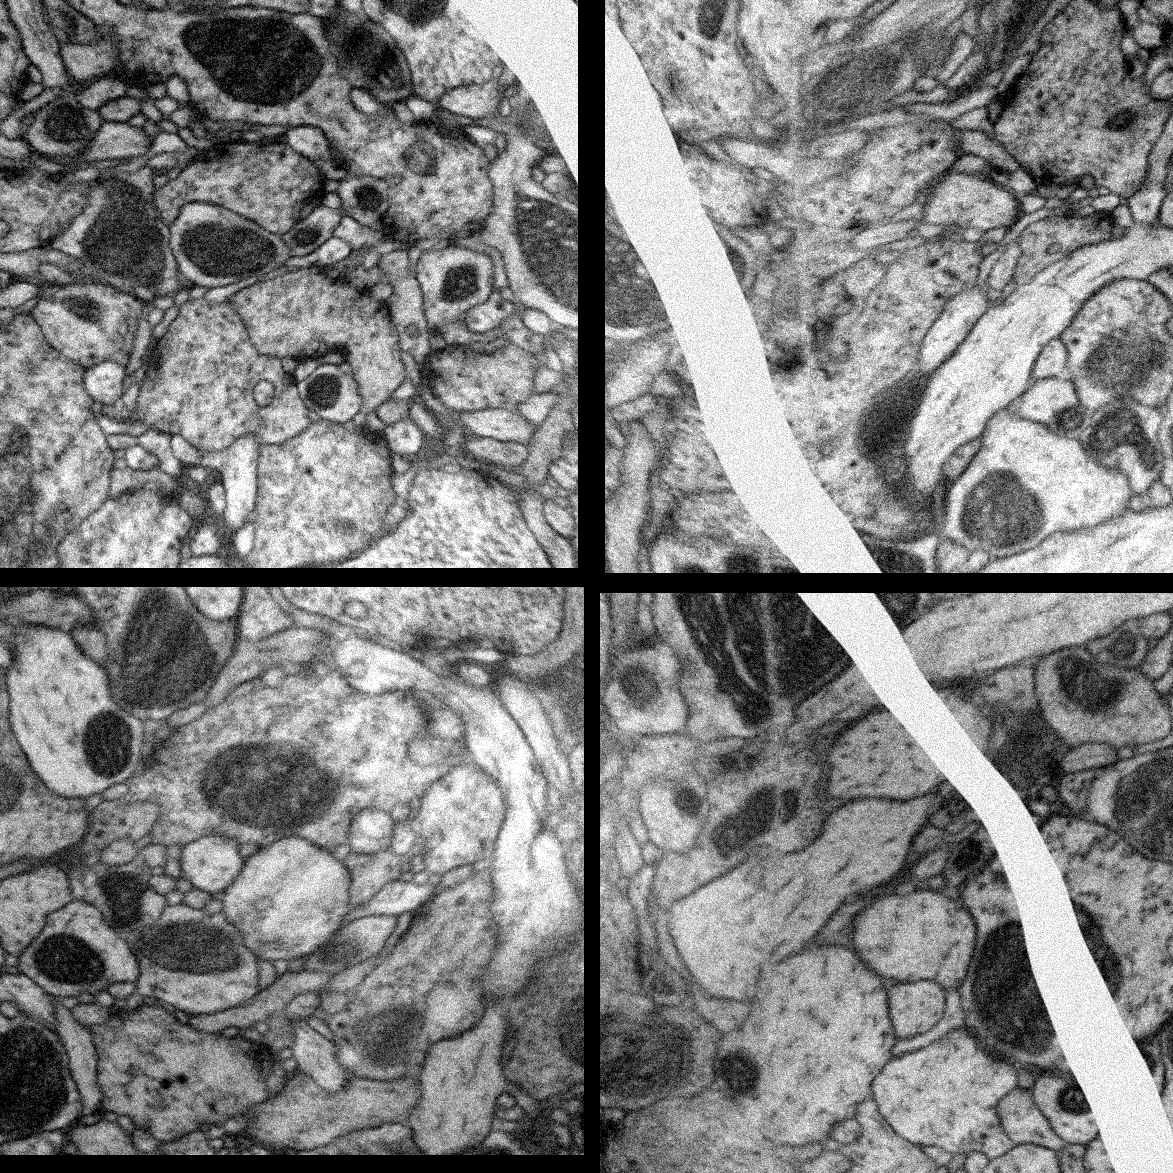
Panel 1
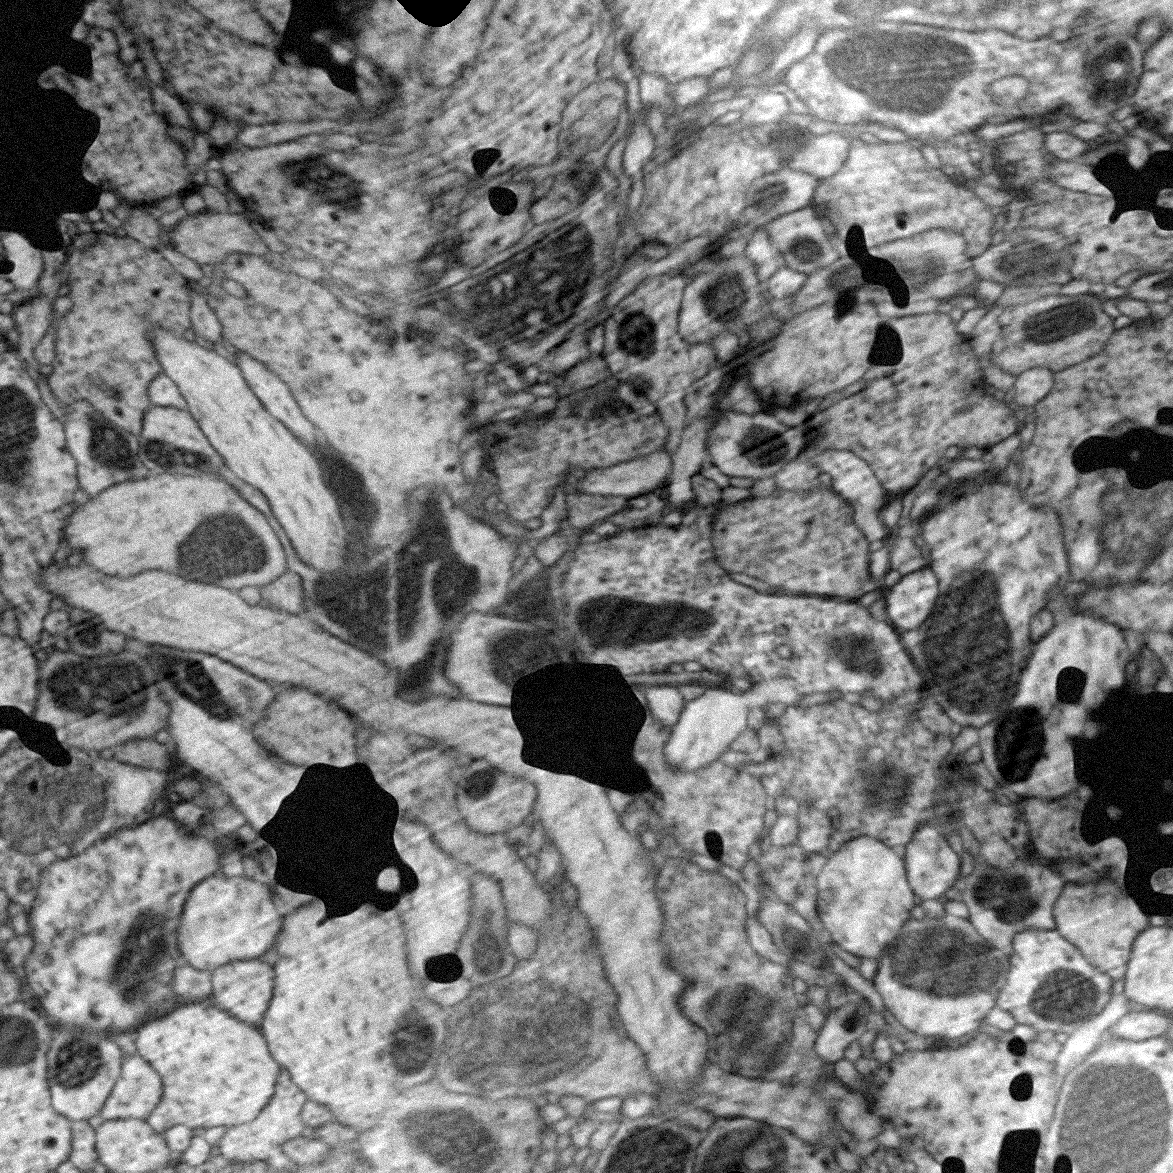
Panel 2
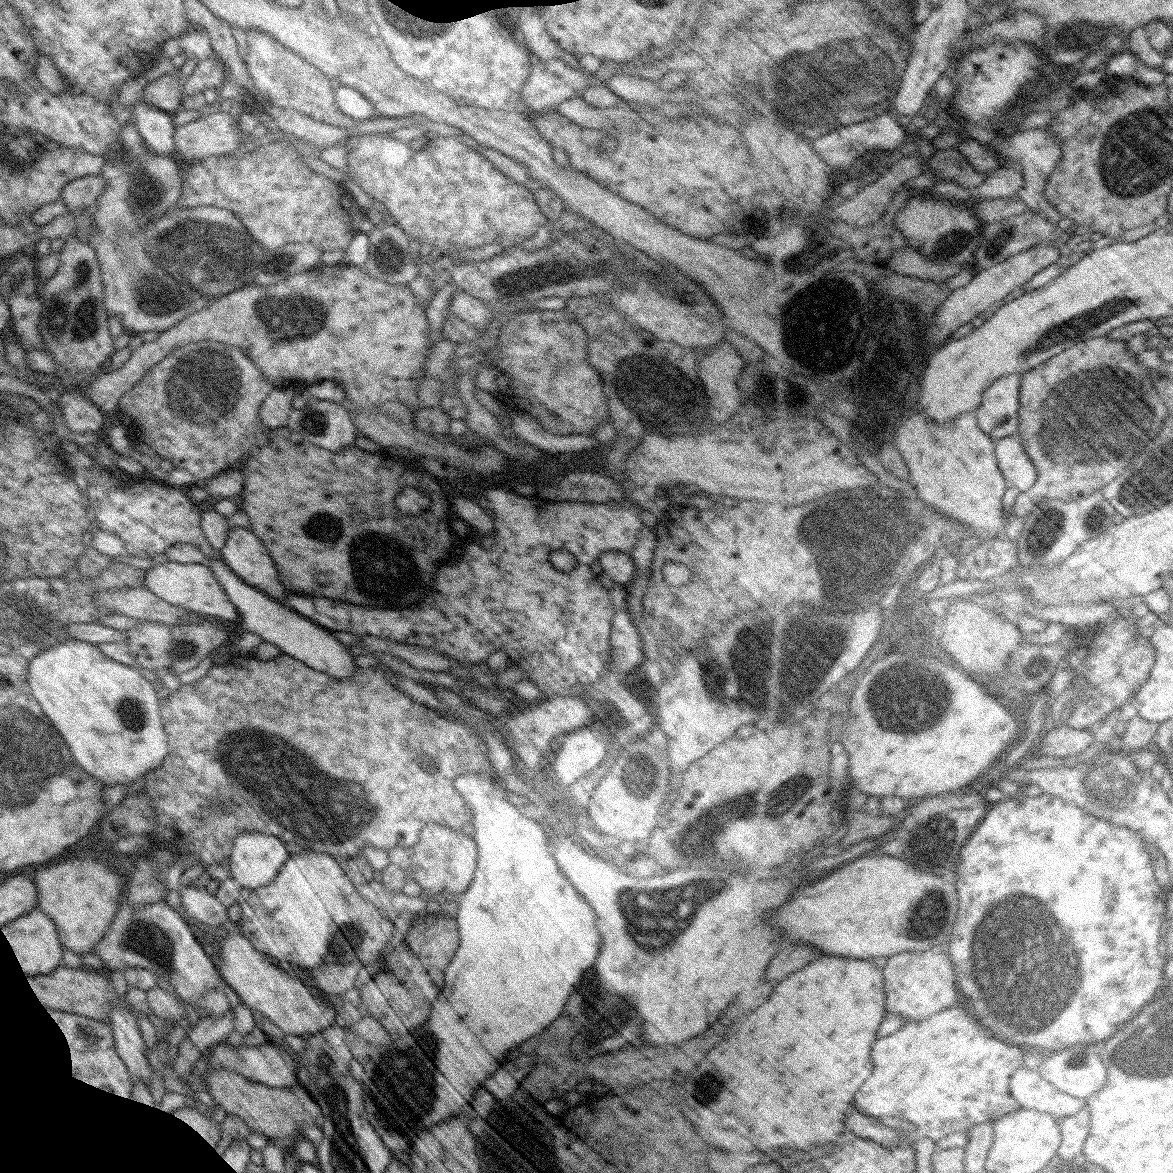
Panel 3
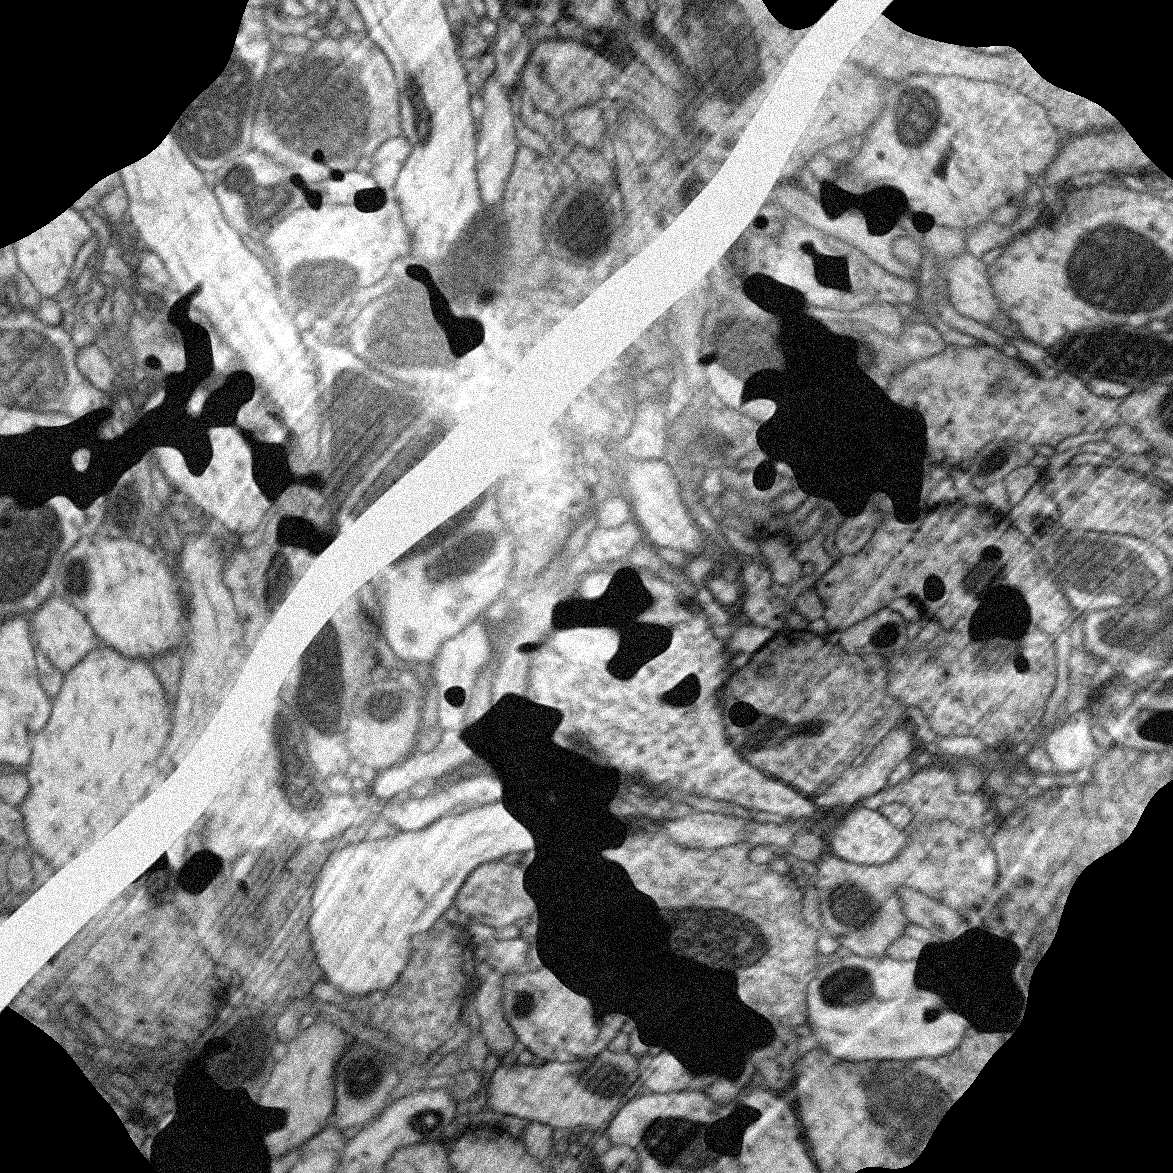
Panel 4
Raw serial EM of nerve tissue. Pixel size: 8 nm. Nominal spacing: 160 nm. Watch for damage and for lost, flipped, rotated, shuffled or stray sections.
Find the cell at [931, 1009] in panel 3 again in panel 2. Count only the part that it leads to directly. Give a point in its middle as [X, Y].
[245, 989]

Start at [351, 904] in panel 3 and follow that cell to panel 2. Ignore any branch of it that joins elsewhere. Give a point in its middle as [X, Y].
[868, 892]

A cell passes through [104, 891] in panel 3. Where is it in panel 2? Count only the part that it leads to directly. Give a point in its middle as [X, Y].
[1100, 920]

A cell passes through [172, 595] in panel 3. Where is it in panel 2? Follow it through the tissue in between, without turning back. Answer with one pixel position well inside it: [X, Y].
[909, 605]

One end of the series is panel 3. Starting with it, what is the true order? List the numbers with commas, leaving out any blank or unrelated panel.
3, 4, 1, 2

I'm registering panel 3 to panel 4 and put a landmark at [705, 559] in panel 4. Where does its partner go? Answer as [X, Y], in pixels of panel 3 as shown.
[555, 463]

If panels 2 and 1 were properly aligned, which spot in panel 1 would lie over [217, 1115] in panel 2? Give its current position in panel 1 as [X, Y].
[932, 1132]

